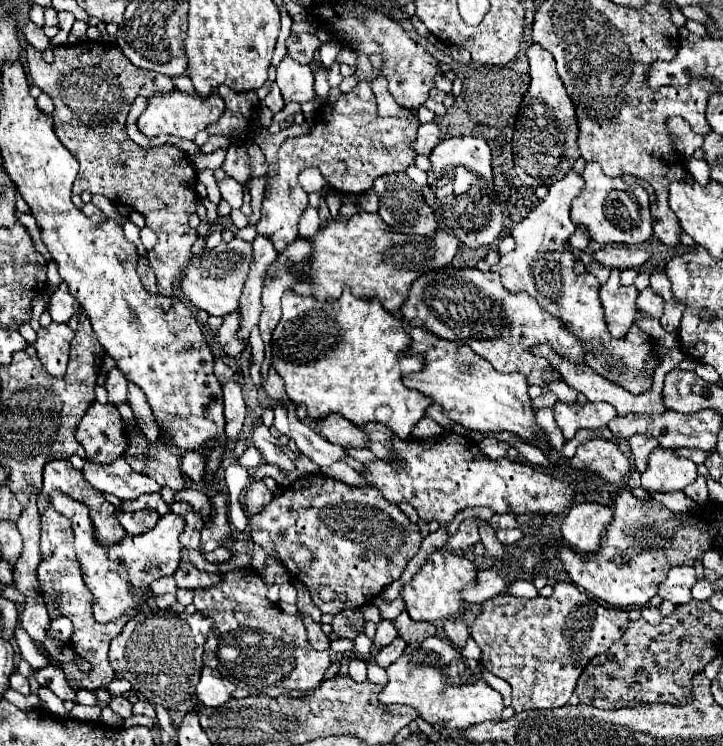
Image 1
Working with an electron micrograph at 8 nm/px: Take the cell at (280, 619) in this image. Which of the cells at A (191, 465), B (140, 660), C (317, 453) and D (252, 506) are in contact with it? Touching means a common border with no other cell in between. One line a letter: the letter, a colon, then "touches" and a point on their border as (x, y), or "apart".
A: apart
B: touches (207, 635)
C: apart
D: apart

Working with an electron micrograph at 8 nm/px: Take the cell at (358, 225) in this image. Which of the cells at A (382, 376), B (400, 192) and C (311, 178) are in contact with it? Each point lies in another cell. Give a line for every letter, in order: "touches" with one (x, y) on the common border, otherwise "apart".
A: touches (358, 297)
B: touches (404, 232)
C: apart

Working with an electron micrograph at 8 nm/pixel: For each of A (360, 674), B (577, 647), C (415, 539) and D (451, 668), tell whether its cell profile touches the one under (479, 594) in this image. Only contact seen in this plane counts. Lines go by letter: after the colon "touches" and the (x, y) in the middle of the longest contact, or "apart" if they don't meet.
A: apart
B: touches (490, 598)
C: apart
D: apart

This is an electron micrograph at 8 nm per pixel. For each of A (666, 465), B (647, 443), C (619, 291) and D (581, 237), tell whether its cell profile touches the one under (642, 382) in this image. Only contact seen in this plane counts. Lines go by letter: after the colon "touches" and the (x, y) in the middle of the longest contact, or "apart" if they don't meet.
A: apart
B: apart
C: touches (605, 319)
D: touches (571, 235)

